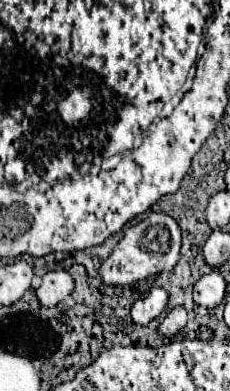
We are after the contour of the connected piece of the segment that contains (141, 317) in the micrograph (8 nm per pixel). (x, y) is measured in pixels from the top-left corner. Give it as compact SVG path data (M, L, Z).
M153 286L149 292L141 294L131 308L133 322L135 324L149 324L153 318L157 318L165 310L167 298L169 298L169 294L161 286Z

